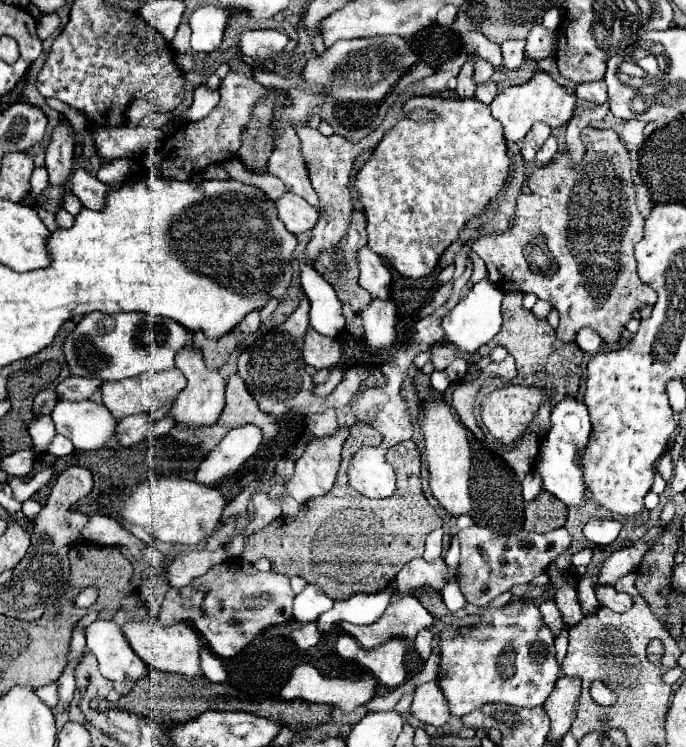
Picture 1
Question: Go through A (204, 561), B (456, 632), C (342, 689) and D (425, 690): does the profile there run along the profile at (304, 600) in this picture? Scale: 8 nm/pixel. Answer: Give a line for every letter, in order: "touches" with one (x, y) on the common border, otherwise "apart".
A: apart
B: apart
C: apart
D: apart

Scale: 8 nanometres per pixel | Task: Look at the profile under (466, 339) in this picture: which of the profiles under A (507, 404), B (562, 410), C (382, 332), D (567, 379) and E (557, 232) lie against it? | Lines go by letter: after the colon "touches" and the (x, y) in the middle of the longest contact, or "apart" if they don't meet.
A: apart
B: apart
C: apart
D: touches (502, 317)
E: touches (495, 285)

